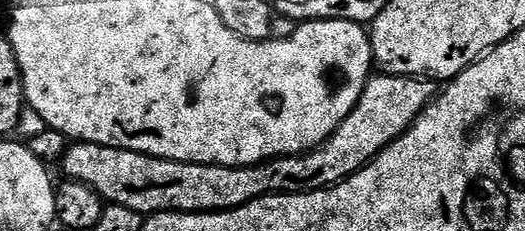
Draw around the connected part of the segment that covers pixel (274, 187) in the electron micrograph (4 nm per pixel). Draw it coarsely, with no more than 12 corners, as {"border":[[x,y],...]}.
{"border":[[376,74],[313,152],[245,168],[72,142],[63,175],[141,214],[229,212],[362,171],[435,79]]}

